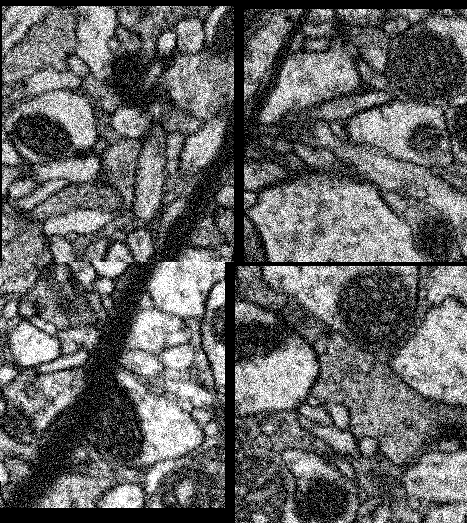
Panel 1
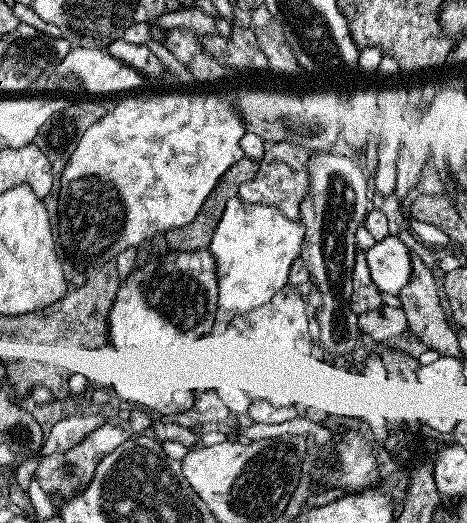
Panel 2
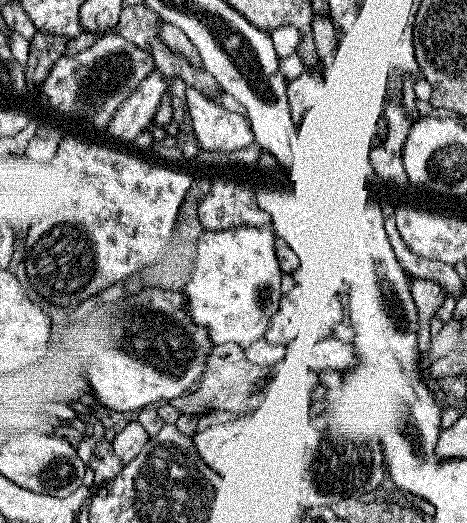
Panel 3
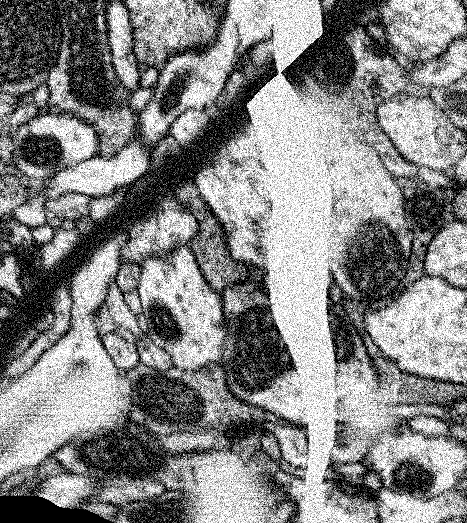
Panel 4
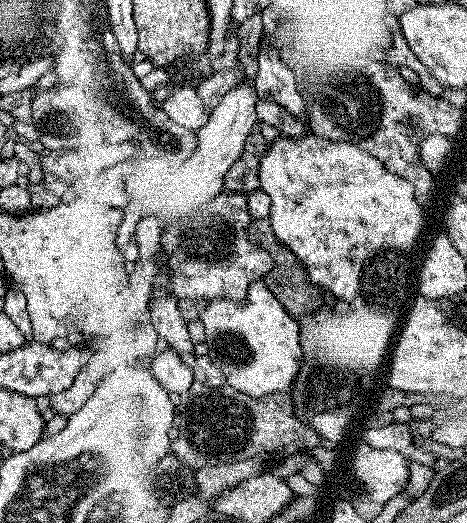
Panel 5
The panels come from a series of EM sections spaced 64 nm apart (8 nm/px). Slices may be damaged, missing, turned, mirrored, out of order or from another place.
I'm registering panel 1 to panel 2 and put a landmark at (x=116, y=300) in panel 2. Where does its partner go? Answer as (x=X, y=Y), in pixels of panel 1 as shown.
(x=323, y=357)

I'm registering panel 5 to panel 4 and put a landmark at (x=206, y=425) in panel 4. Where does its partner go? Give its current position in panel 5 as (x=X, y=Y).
(x=245, y=448)

